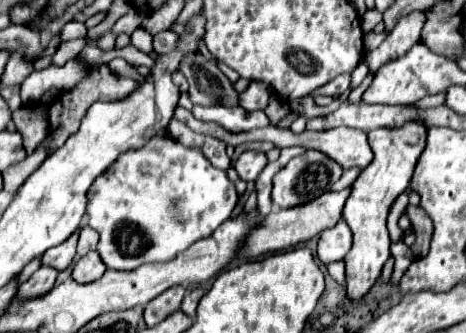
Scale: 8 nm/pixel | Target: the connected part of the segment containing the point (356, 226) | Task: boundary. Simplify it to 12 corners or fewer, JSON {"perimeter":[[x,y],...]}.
{"perimeter":[[421,123],[369,133],[375,153],[343,219],[347,297],[361,301],[391,257],[391,203],[425,147]]}

